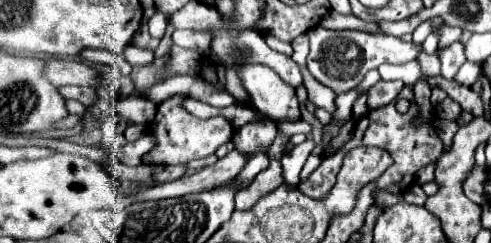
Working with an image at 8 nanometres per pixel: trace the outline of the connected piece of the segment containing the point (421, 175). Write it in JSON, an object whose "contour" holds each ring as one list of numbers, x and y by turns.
{"contour":[[432,160,430,164,421,168,416,173,416,182,418,182,418,184,426,184,426,182,432,182,432,180,434,180,434,170,436,170,436,164,438,164,438,160]]}

